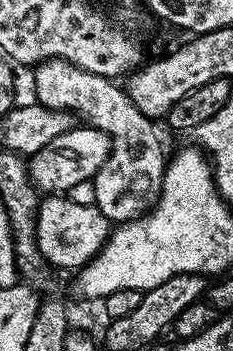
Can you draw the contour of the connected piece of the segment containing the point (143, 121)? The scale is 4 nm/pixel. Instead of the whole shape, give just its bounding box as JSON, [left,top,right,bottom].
[32,60,167,222]

